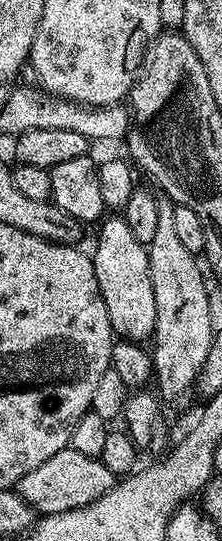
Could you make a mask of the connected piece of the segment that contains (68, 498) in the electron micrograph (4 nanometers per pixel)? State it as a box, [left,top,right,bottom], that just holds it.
[17,447,117,514]

